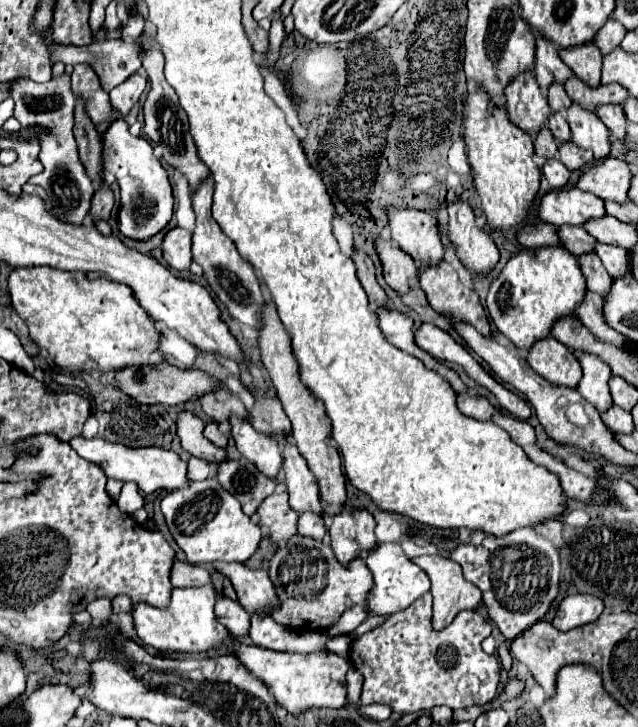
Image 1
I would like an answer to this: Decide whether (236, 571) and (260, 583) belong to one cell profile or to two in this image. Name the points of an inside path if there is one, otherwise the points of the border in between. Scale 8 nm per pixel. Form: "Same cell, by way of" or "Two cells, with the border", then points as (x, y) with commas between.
Same cell, by way of (248, 575)

